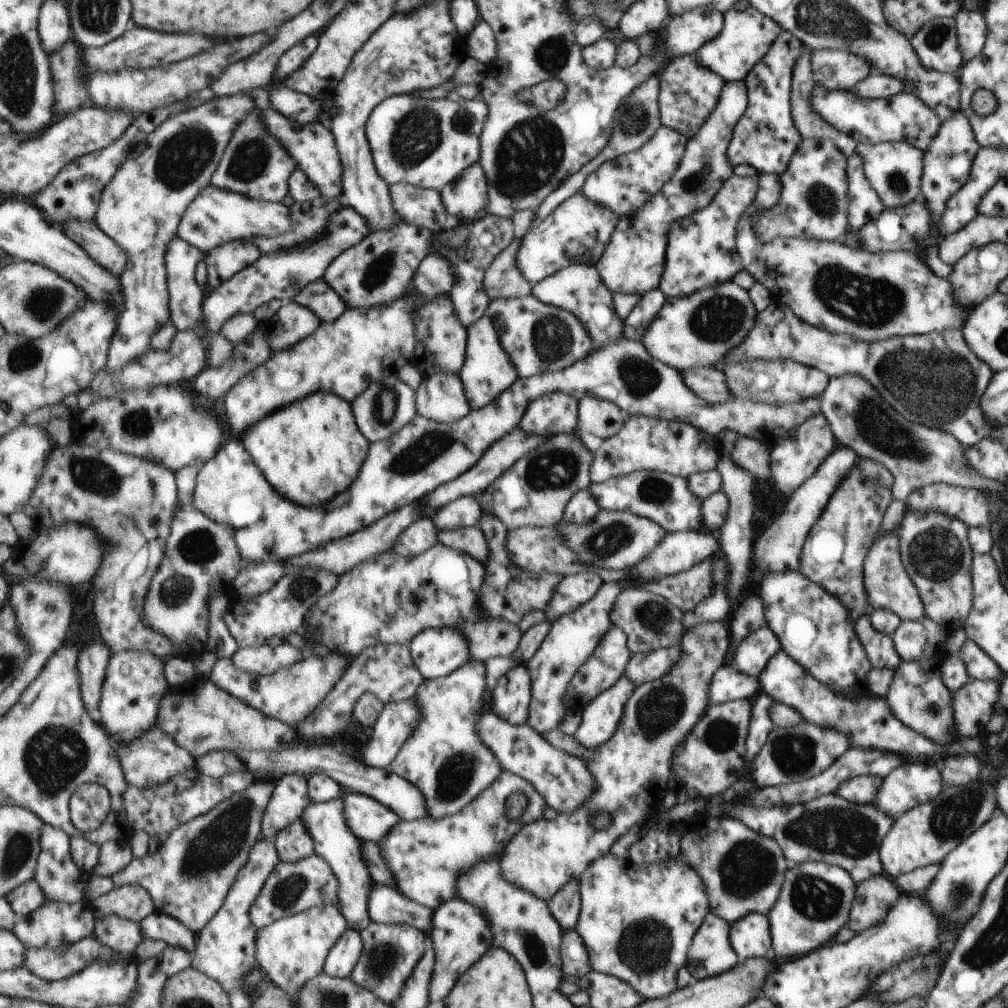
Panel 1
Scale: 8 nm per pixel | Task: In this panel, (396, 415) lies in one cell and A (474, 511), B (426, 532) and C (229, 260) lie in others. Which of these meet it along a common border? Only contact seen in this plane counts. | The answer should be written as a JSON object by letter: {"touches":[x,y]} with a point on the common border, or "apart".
{"A":"apart","B":"apart","C":"apart"}

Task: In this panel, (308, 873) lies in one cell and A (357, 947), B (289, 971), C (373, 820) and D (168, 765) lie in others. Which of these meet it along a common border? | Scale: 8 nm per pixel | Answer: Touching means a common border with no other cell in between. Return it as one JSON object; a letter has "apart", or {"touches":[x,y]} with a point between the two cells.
{"A":"apart","B":{"touches":[295,913]},"C":"apart","D":"apart"}

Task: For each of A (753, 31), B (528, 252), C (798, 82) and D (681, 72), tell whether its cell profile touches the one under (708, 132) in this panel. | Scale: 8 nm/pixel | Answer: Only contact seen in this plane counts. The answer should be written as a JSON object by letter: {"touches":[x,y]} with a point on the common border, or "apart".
{"A":{"touches":[733,80]},"B":{"touches":[608,241]},"C":"apart","D":{"touches":[710,112]}}

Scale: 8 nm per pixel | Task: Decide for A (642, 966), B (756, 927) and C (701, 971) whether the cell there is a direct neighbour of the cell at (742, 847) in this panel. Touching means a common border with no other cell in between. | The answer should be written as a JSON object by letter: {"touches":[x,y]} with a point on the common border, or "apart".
{"A":{"touches":[708,901]},"B":{"touches":[748,914]},"C":{"touches":[718,916]}}

